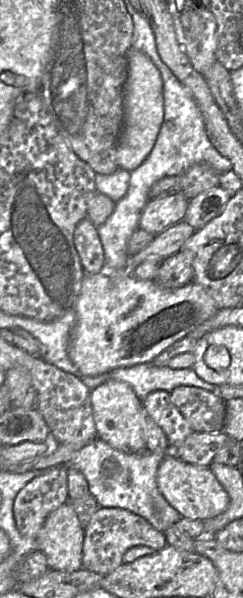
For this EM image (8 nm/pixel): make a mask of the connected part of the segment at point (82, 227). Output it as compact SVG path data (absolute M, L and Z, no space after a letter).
M88 217L77 224L73 238L85 273L101 273L104 266L103 247L97 228Z

